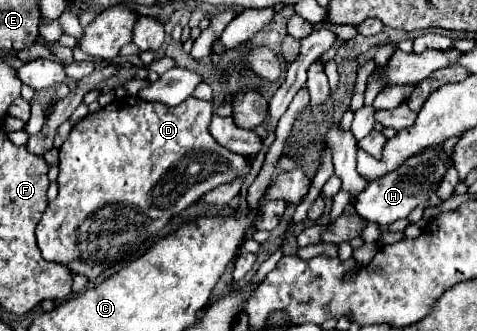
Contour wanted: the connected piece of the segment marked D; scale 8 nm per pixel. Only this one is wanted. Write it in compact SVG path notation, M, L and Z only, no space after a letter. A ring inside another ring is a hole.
M124 96L106 108L82 118L60 148L58 196L42 214L36 226L36 240L42 256L48 262L58 262L70 268L72 274L82 274L96 280L104 270L118 264L138 232L162 230L174 216L196 204L206 192L234 182L246 180L252 170L252 158L234 154L210 136L210 122L214 116L212 102L186 98L180 106L162 106L158 102L144 102L138 96Z

